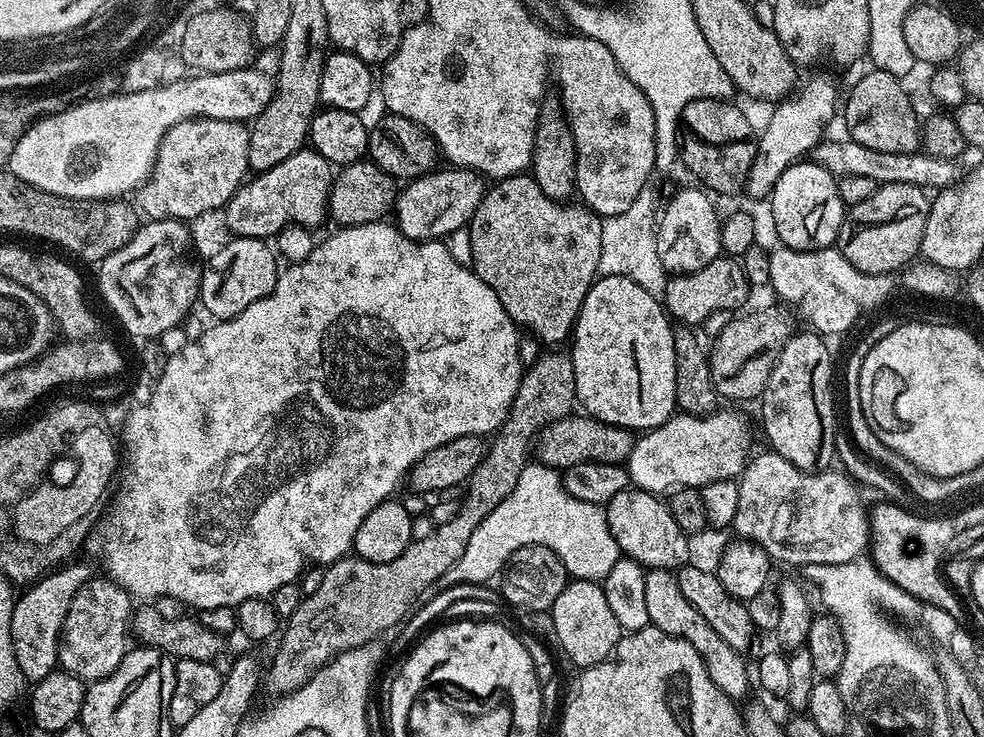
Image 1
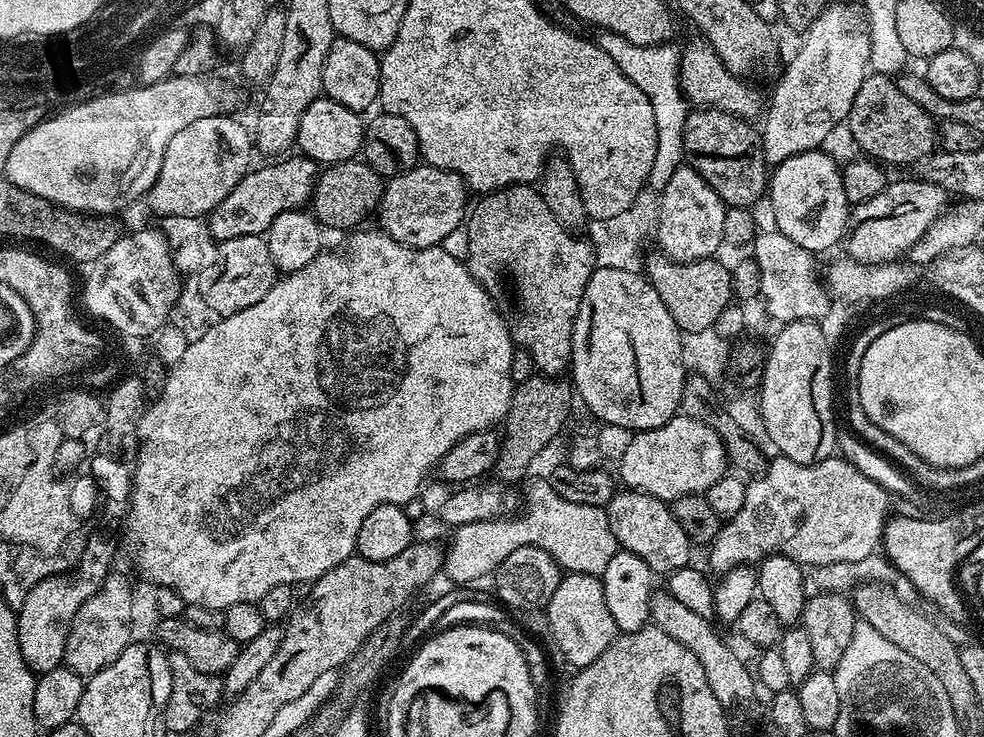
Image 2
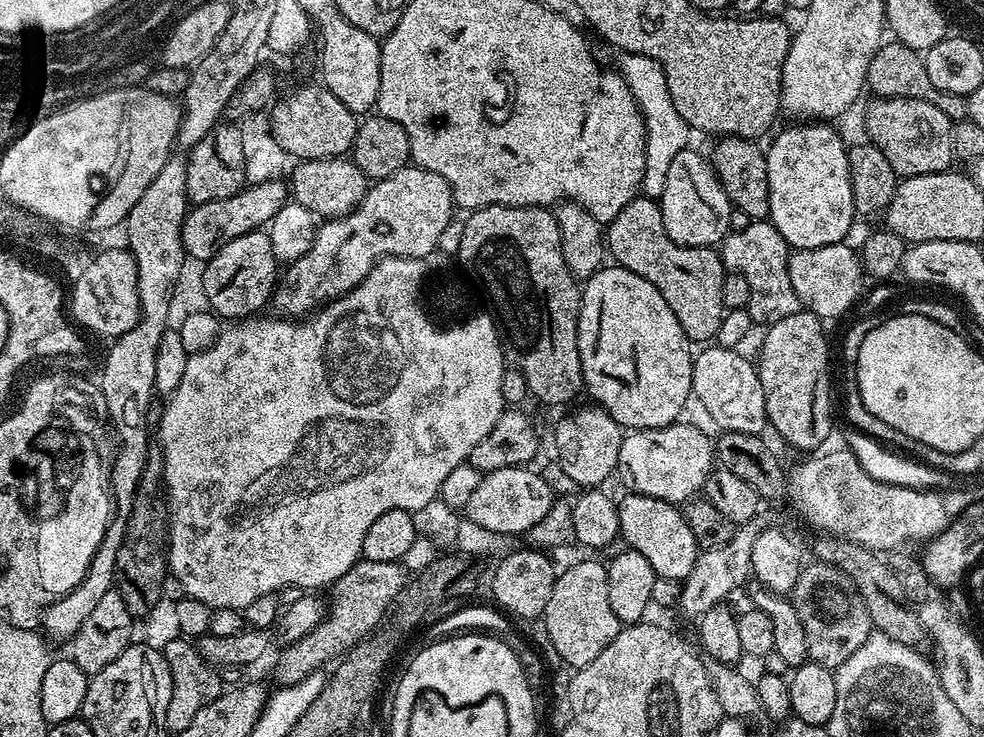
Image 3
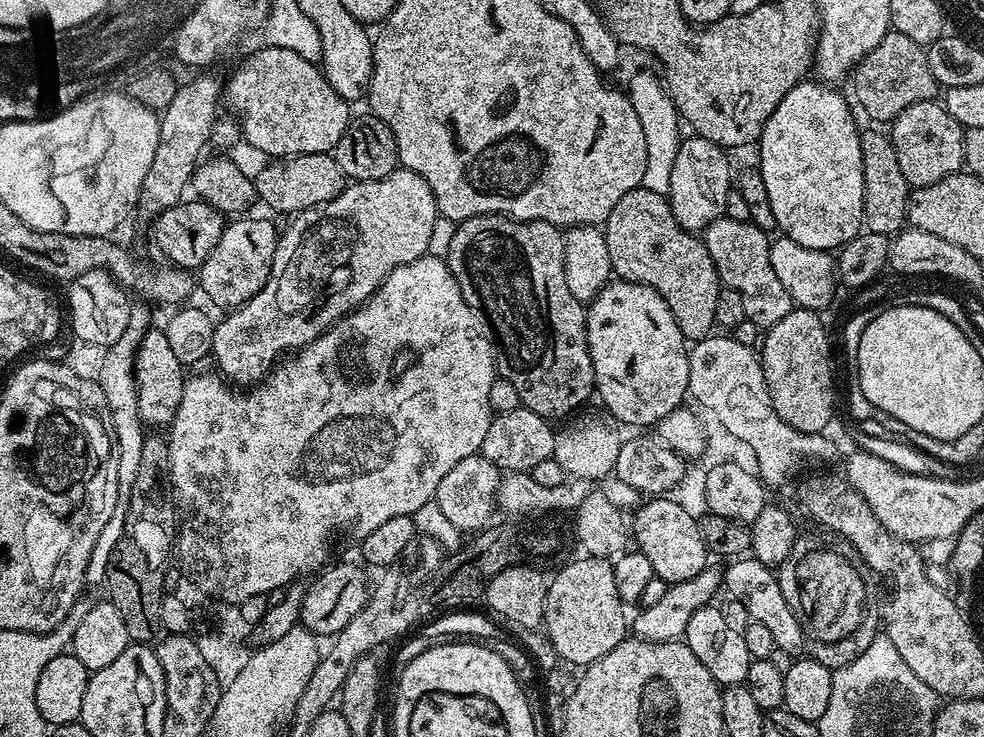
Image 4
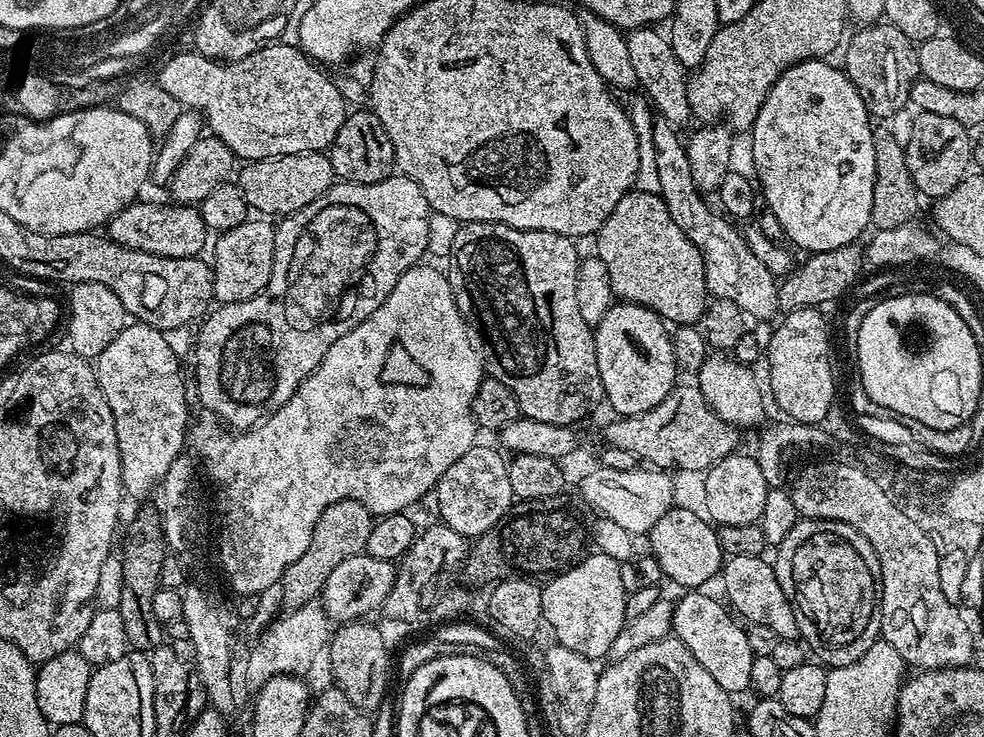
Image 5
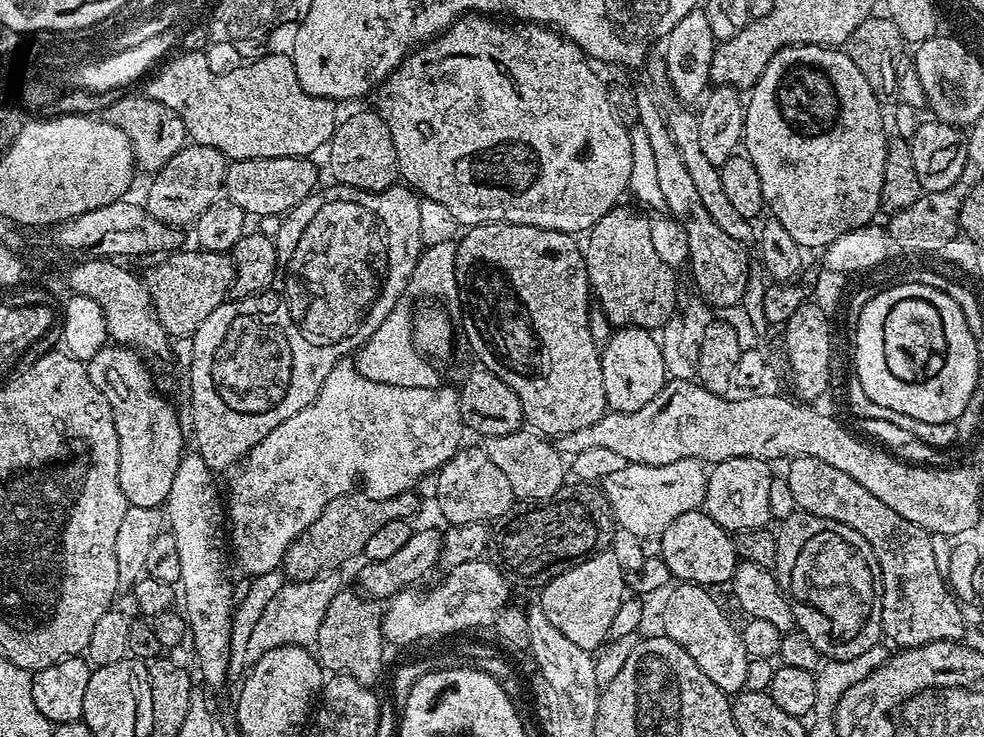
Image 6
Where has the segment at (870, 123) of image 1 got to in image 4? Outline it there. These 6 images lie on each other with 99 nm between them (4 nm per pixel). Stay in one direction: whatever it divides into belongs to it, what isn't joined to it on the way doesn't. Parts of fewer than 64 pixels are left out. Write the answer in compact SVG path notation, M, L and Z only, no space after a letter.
M919 100L896 115L890 124L898 167L913 189L925 188L964 168L964 128L936 100Z

